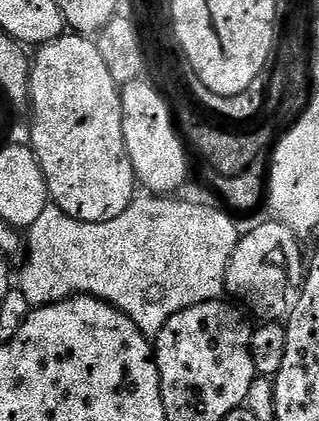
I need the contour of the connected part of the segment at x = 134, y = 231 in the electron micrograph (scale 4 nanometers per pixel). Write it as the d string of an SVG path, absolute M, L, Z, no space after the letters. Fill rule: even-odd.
M176 198L140 199L133 199L131 206L118 214L118 218L101 224L75 220L55 206L42 210L38 222L34 222L34 226L26 232L28 261L18 280L22 294L26 294L26 302L43 306L67 300L69 296L95 296L119 312L125 312L145 336L155 338L168 319L183 308L221 299L225 295L224 275L241 233L236 233L232 224L225 228L216 224L215 218L208 216L208 208L204 204L172 200Z

